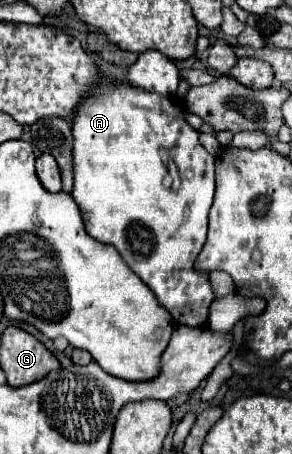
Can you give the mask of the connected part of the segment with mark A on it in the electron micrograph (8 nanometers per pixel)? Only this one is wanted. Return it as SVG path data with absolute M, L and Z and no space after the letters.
M103 79L97 85L97 95L89 95L87 101L81 103L79 113L75 117L73 123L73 167L75 167L75 185L73 185L73 199L81 209L83 215L83 223L87 233L99 241L99 243L107 243L113 245L119 255L123 257L123 261L129 265L129 269L141 277L151 291L155 291L159 303L173 315L173 321L177 325L187 325L187 327L203 327L209 319L209 305L213 303L215 295L211 291L211 283L209 283L209 273L205 271L195 271L195 259L201 253L205 239L207 239L207 225L209 225L209 209L213 203L213 193L215 193L215 157L211 153L207 153L203 149L203 145L199 143L199 133L185 121L185 113L183 113L183 103L175 103L171 97L161 97L155 93L147 93L147 91L139 91L127 85L111 85L107 79Z

